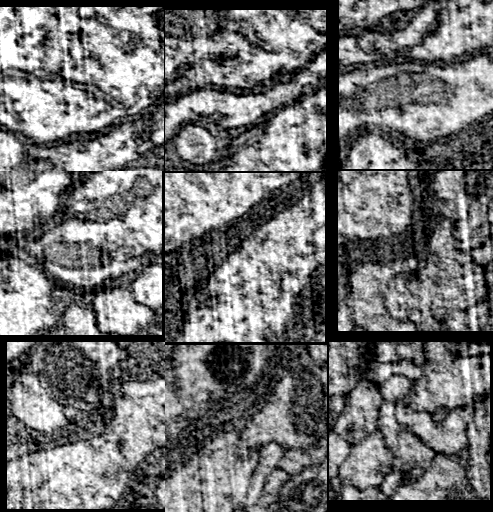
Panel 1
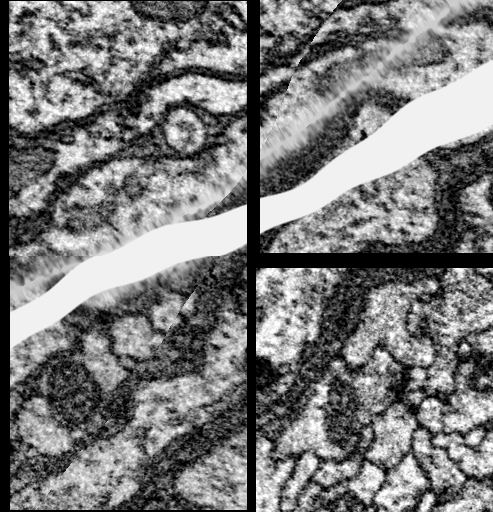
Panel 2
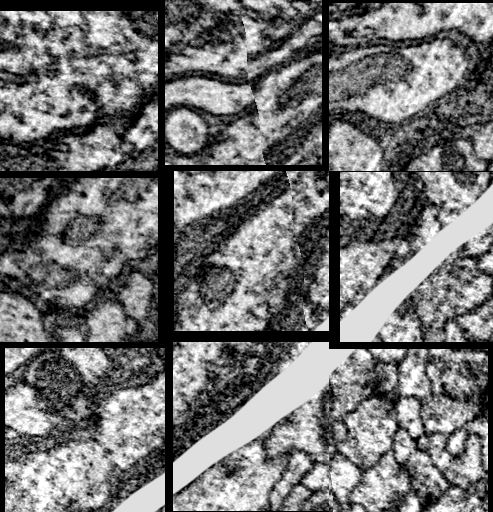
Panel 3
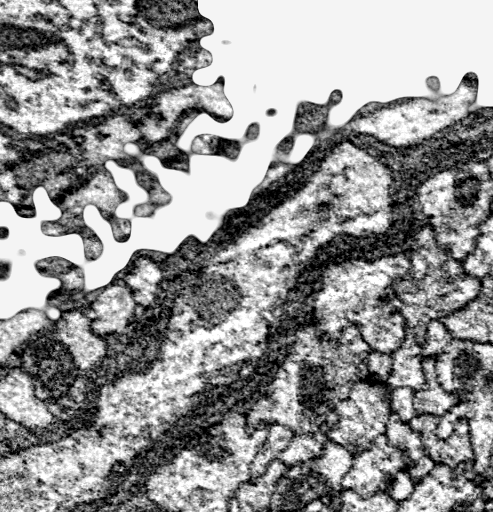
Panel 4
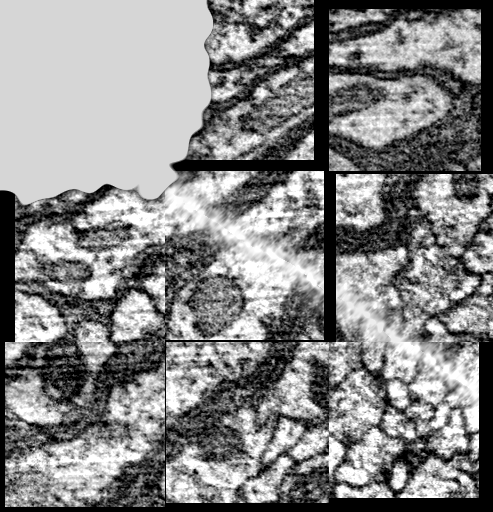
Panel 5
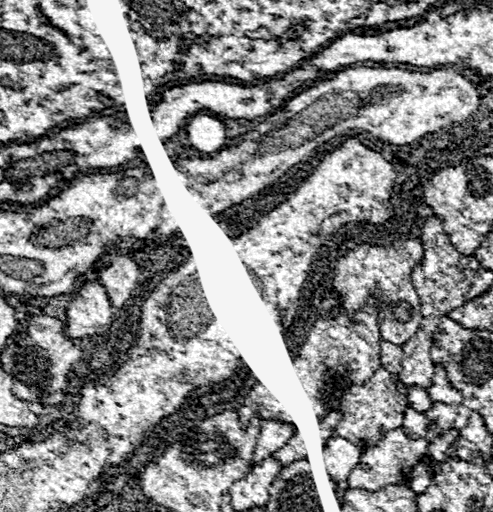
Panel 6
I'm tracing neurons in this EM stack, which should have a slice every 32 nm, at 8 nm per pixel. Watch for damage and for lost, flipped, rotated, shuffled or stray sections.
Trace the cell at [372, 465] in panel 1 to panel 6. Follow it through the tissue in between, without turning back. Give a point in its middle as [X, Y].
[389, 463]

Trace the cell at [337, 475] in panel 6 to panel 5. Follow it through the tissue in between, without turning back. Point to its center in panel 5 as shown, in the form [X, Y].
[315, 495]

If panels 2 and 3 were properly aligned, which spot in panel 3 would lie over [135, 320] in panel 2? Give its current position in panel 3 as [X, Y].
[110, 311]

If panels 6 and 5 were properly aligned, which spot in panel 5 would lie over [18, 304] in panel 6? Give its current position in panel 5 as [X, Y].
[61, 307]

